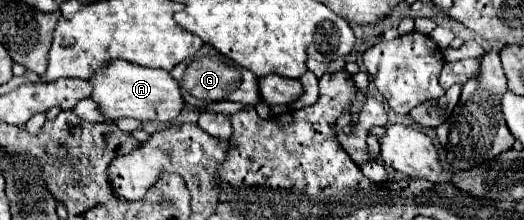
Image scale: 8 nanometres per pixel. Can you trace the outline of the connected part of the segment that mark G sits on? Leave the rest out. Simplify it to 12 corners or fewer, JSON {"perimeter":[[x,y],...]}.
{"perimeter":[[204,46],[172,68],[186,104],[260,104],[258,76]]}

